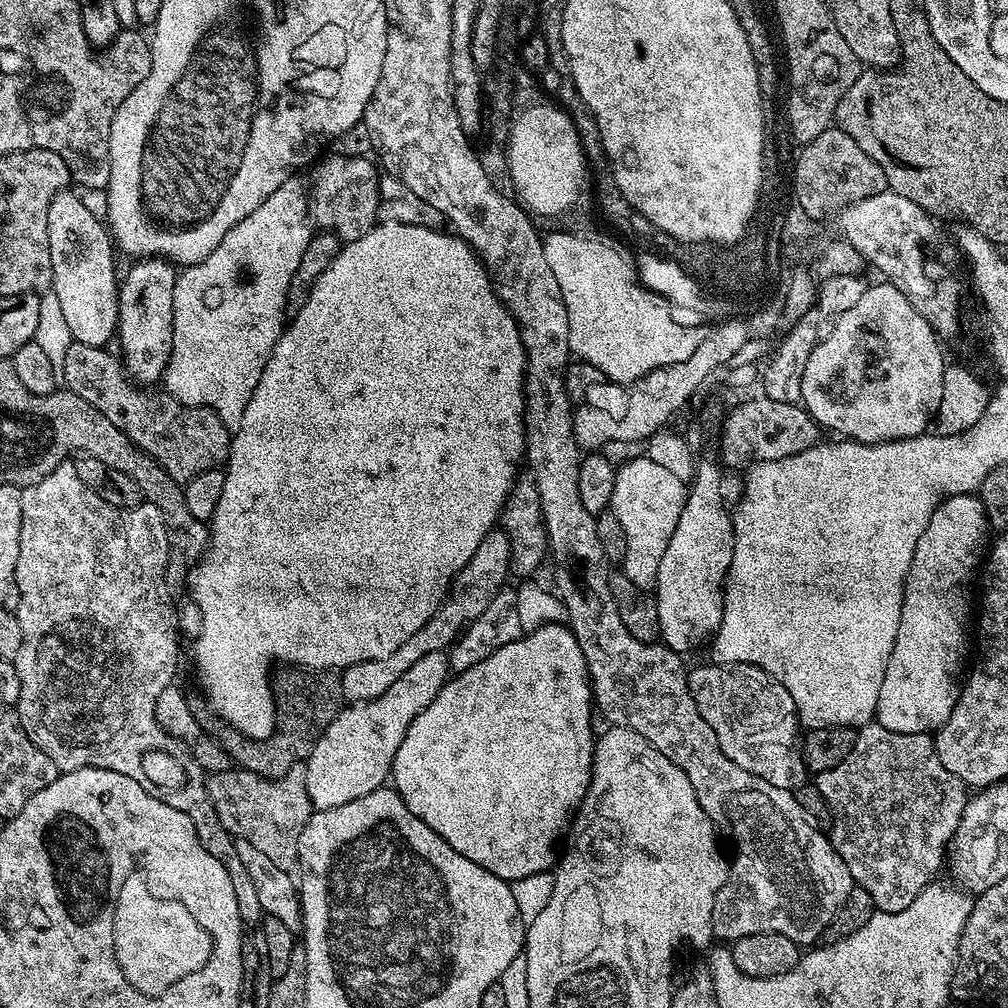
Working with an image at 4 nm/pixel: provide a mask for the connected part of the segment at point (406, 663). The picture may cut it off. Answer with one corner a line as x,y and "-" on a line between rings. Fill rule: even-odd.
503,530
488,532
486,538
482,538
482,546
474,550
474,558
470,558
470,562
466,562
466,566
462,566
459,574
452,579
448,597
444,599
434,618
430,618
430,622
426,622
426,626
422,626
418,634
406,638
406,642
402,642
402,646
394,650
394,654
386,654
386,658
351,664
339,673
345,701
348,704
361,704
379,698
425,654
434,654
451,648
460,639
464,629
476,621
478,614
482,614
482,610
486,610
486,606
490,606
490,602
494,602
494,598
505,587
504,579
509,579
511,566
512,555
508,535

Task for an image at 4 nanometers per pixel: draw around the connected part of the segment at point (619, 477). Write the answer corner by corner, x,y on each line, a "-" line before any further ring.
640,454
617,467
610,510
617,516
625,531
626,554
622,572
630,578
630,582
634,582
634,586
647,592
655,589
658,566
662,563
662,554
666,554
666,546
674,535
674,526
678,526
685,495
685,481
673,475
670,468
652,462
646,454

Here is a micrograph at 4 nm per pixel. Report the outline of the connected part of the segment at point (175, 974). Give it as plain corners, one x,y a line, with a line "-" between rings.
143,872
129,874
126,882
122,882
122,890
118,890
114,906
114,954
126,982
134,990
147,996
161,996
186,974
202,970
211,953
210,934
198,926
186,906
157,896

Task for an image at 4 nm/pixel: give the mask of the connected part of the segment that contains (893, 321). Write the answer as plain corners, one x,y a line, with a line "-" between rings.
887,282
872,284
862,294
862,299
855,306
850,306
842,315
836,318
836,324
822,338
817,339
814,350
810,354
810,362
806,362
806,374
802,374
802,394
800,399
802,407
811,414
812,419
820,425
821,429
828,428
840,438
856,440
860,444
884,444
887,440
905,440
911,436
923,436
929,431
930,425
936,419
936,411
942,402
942,374
946,367
944,352
940,349
941,341
935,328
929,324
928,319
908,301
908,296
902,294
899,288

